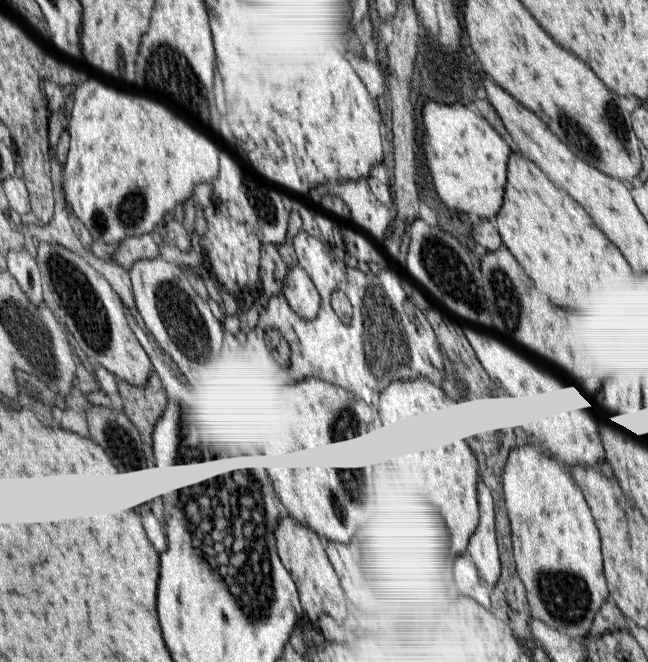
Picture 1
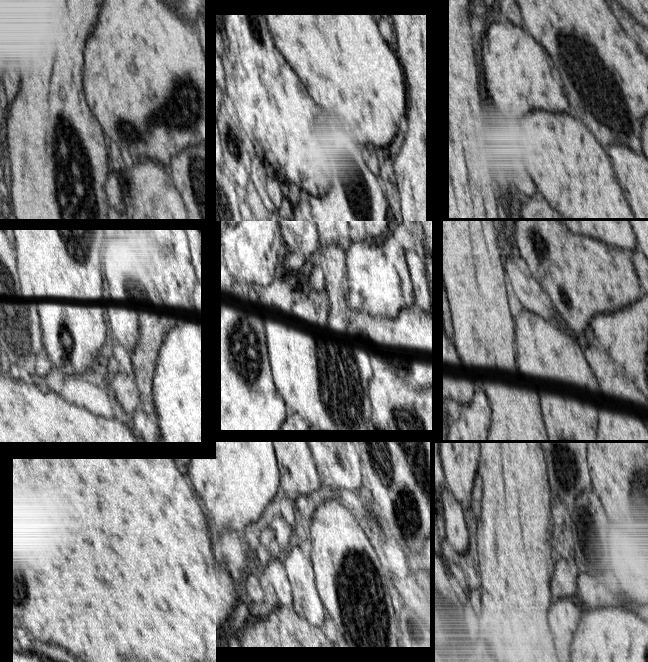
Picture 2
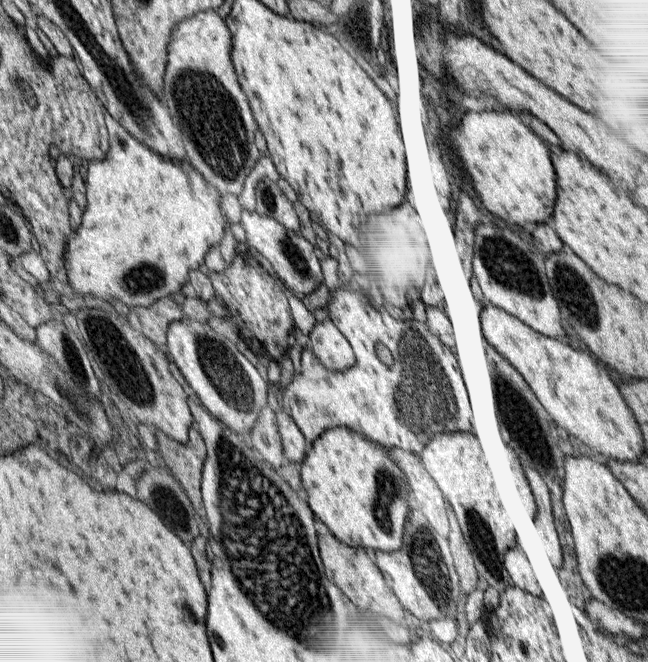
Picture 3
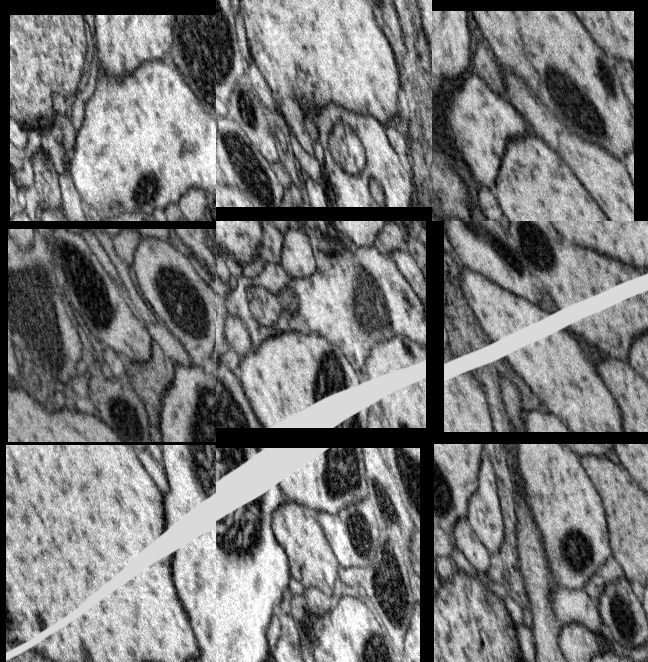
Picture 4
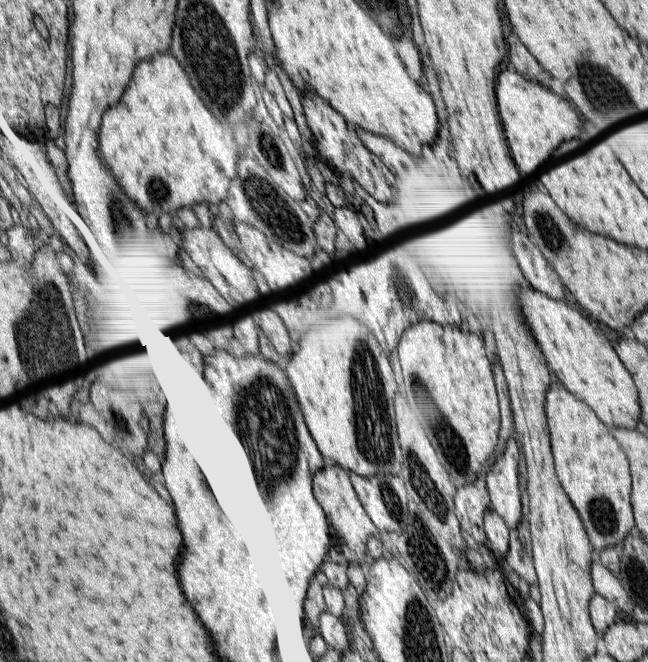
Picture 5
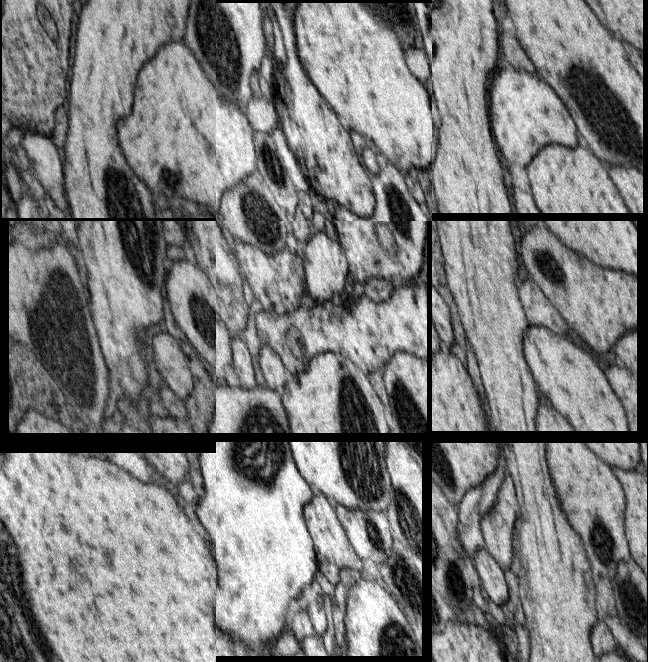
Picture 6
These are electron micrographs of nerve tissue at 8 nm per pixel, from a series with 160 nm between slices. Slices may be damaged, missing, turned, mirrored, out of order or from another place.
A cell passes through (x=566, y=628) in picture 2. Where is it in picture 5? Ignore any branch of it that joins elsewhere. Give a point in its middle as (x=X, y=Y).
(x=625, y=643)

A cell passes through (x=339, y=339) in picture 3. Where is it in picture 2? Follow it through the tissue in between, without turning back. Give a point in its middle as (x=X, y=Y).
(x=297, y=224)

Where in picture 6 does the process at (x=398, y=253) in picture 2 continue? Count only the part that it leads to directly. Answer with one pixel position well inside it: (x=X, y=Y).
(x=369, y=334)

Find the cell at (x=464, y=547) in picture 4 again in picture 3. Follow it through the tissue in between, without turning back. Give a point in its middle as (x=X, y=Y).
(x=520, y=571)

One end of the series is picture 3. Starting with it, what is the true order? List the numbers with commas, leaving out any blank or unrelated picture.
3, 1, 4, 5, 6, 2

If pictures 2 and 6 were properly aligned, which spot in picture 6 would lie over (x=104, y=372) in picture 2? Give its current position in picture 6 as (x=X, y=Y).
(x=159, y=412)

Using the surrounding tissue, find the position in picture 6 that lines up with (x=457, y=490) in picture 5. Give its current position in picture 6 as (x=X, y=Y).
(x=460, y=538)

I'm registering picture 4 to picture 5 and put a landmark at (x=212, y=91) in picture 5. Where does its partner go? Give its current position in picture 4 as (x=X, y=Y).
(x=204, y=71)

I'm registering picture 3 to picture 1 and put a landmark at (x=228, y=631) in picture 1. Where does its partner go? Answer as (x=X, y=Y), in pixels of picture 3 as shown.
(x=276, y=637)

